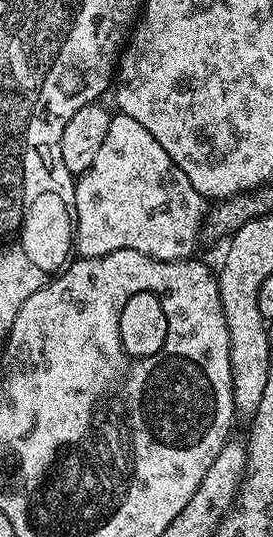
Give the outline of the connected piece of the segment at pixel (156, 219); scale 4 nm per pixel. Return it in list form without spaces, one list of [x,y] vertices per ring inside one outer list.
[[[117,113],[110,118],[107,125],[107,137],[103,137],[103,145],[99,149],[95,161],[91,161],[91,169],[87,169],[81,175],[76,176],[75,209],[77,210],[75,216],[75,251],[80,258],[103,257],[107,253],[115,253],[119,249],[131,249],[155,257],[159,261],[184,261],[194,258],[196,251],[193,250],[197,247],[197,238],[199,240],[202,238],[203,224],[207,214],[207,200],[205,196],[197,192],[195,185],[191,185],[191,181],[187,181],[187,173],[183,173],[183,169],[179,169],[179,165],[175,165],[175,161],[171,161],[171,157],[167,157],[167,149],[163,149],[163,145],[159,145],[159,141],[155,141],[155,137],[151,137],[151,133],[147,133],[147,129],[143,129],[143,125],[139,125],[139,121],[134,121],[132,117]]]

